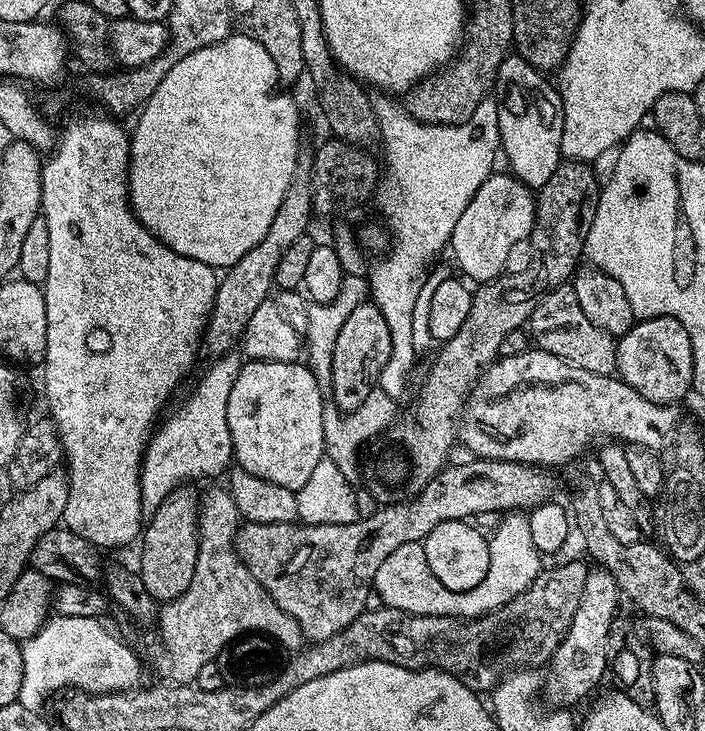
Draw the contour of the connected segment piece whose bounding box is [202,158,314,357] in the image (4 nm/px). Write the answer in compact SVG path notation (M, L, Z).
M301 158L296 164L296 176L290 182L290 190L286 190L286 198L282 198L282 206L278 206L278 214L274 214L274 222L270 222L270 230L266 230L266 238L262 238L254 250L246 250L246 254L242 254L242 258L219 277L212 312L208 315L208 327L202 337L213 357L231 353L235 344L237 347L246 330L246 322L250 322L254 310L258 310L273 291L282 254L286 254L288 247L309 231L308 223L314 220L311 175L311 159Z

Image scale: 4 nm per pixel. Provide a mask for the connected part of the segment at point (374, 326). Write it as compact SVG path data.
M371 302L351 305L342 322L342 330L338 330L338 338L334 342L331 403L341 412L348 413L354 411L362 402L366 402L368 395L377 387L389 358L390 330L378 306Z

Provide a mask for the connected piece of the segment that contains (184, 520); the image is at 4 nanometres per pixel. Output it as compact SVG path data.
M188 486L175 488L168 497L156 507L156 511L147 517L142 528L142 541L144 545L140 548L140 565L138 571L144 588L158 602L177 600L183 596L185 590L190 586L194 578L194 566L198 562L198 542L200 533L198 531L198 496L192 493Z

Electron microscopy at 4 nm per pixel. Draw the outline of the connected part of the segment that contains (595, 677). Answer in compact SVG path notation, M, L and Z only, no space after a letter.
M599 566L593 567L588 573L586 582L582 586L582 598L576 603L576 613L570 622L570 630L565 632L564 640L558 646L558 650L552 656L550 669L552 673L546 676L546 684L552 687L552 696L557 700L557 705L572 706L579 700L584 700L600 684L600 679L609 671L607 660L607 639L610 636L611 626L617 619L616 603L622 600L622 593L619 586L614 582L614 578L604 568Z

